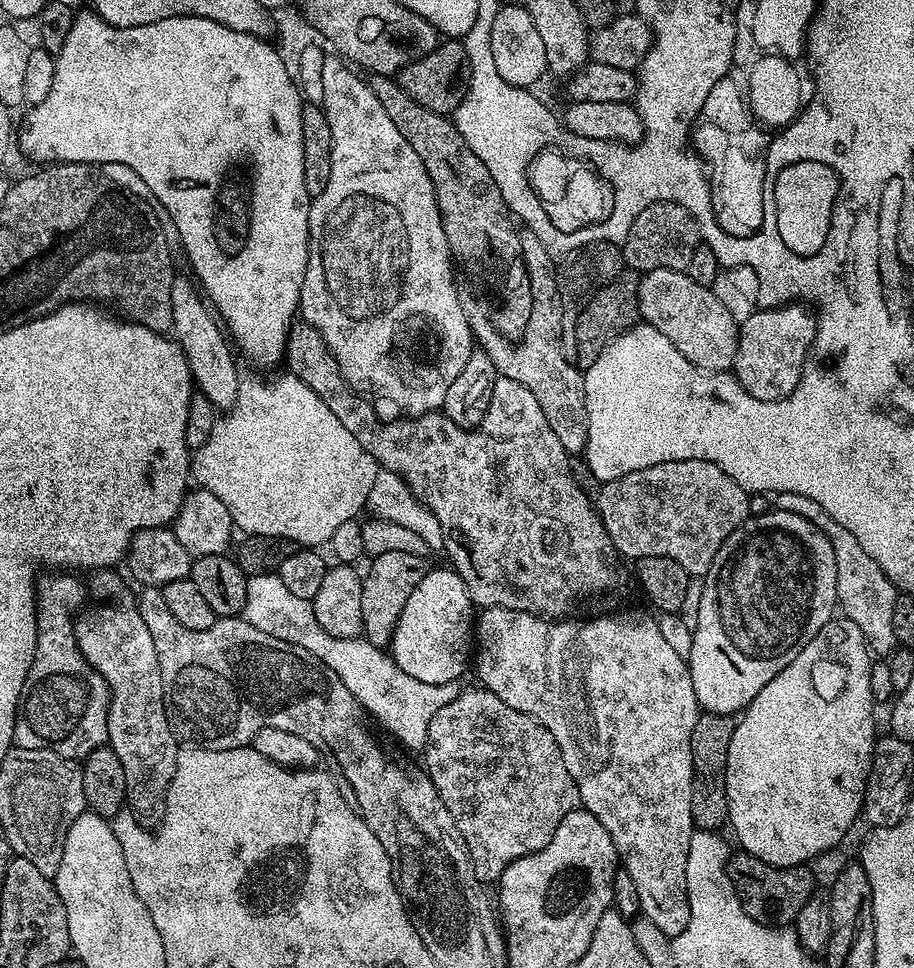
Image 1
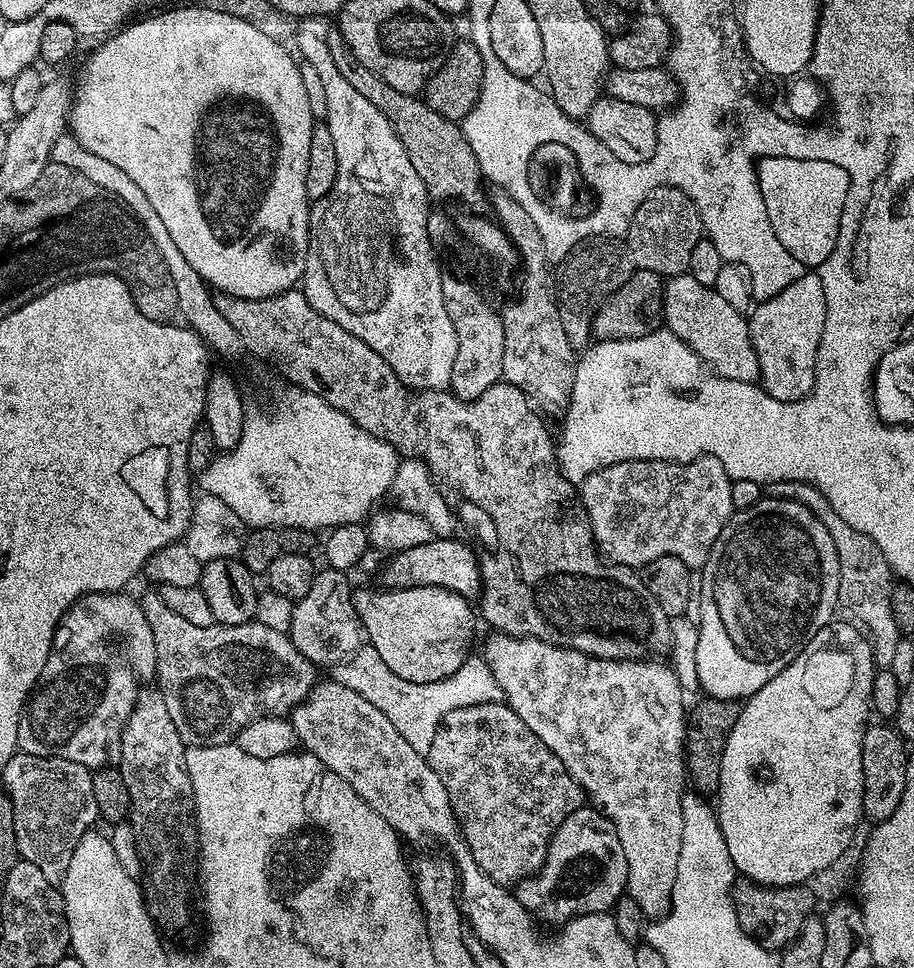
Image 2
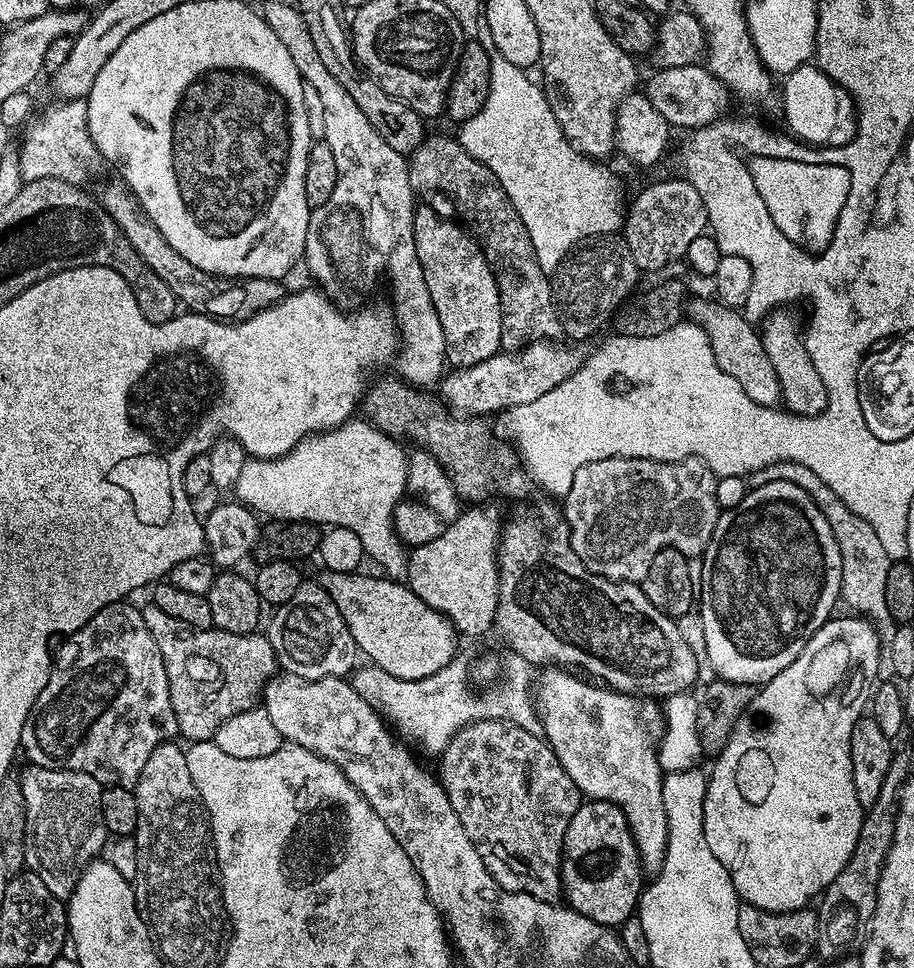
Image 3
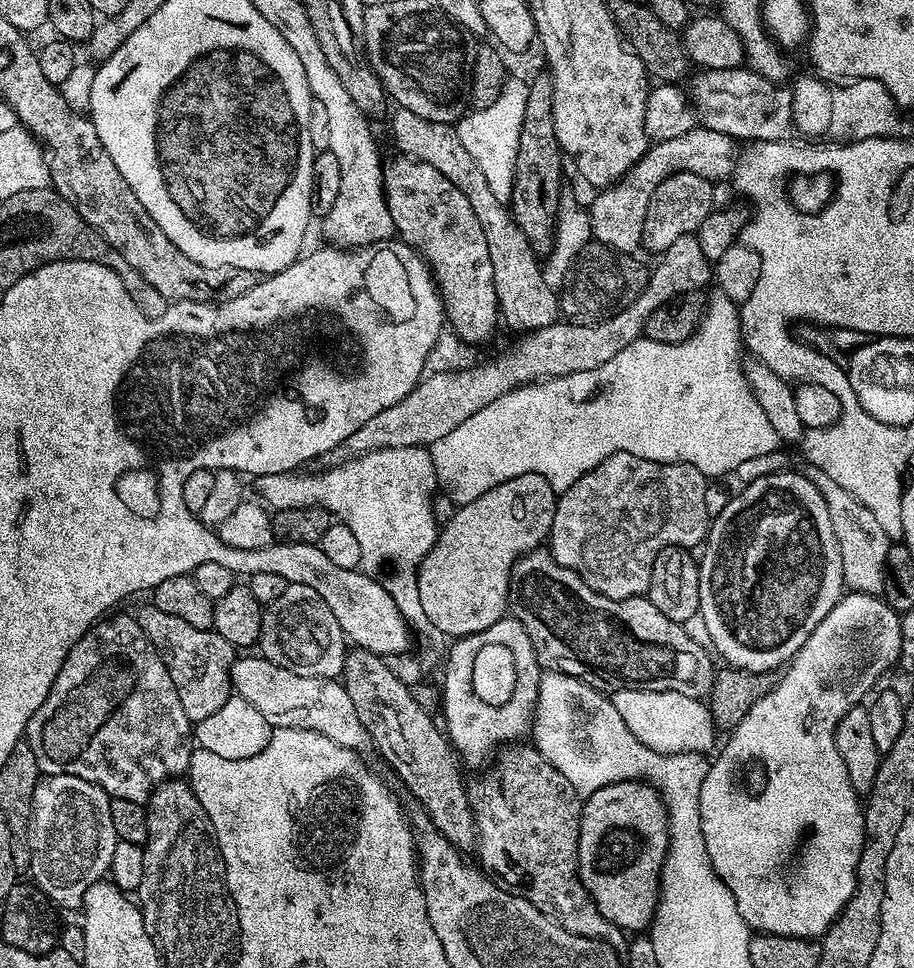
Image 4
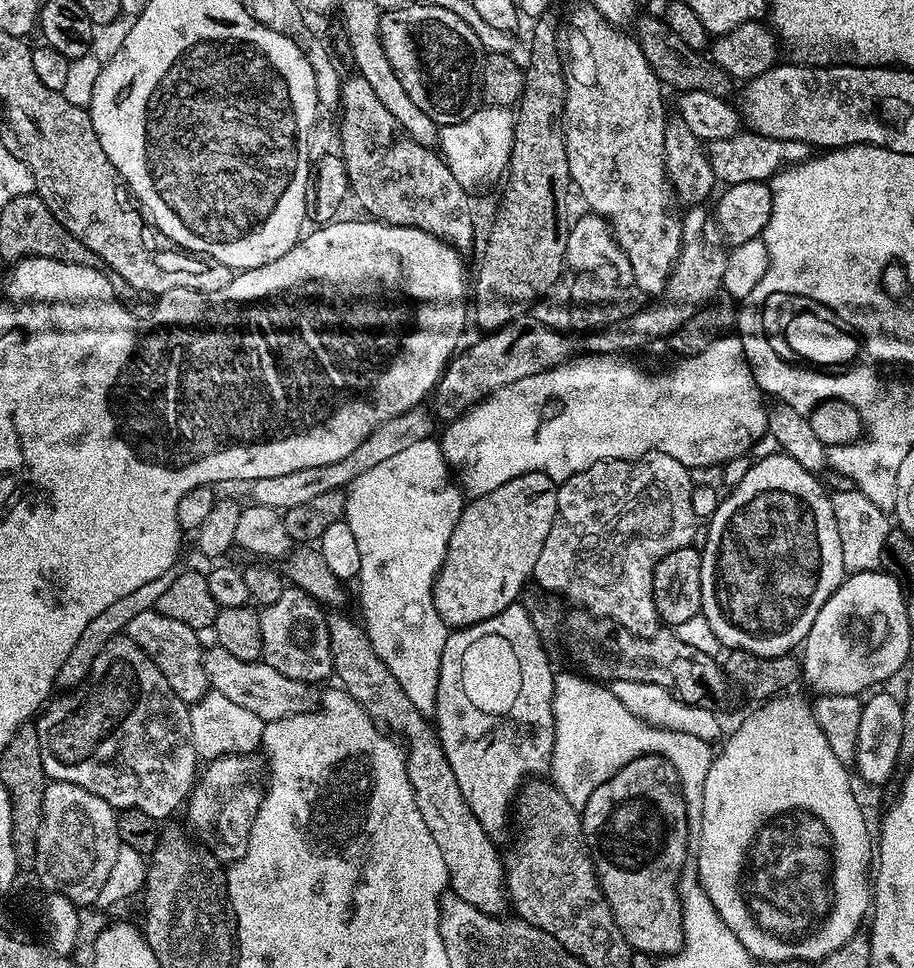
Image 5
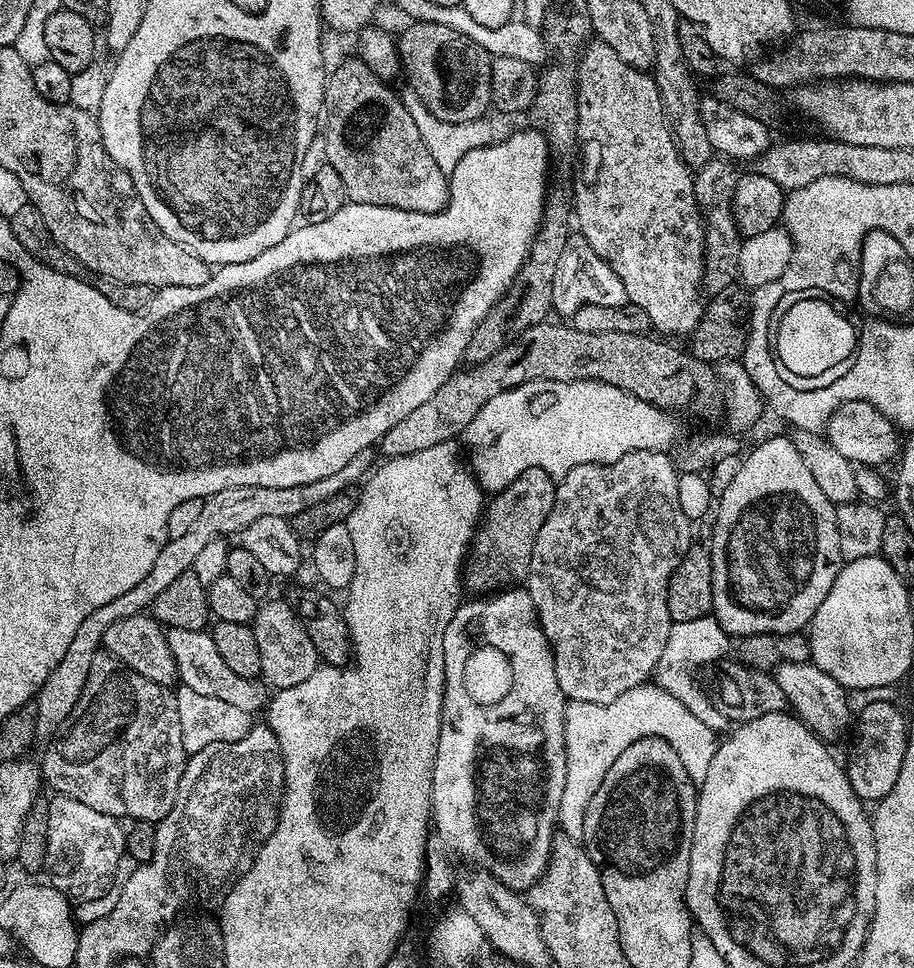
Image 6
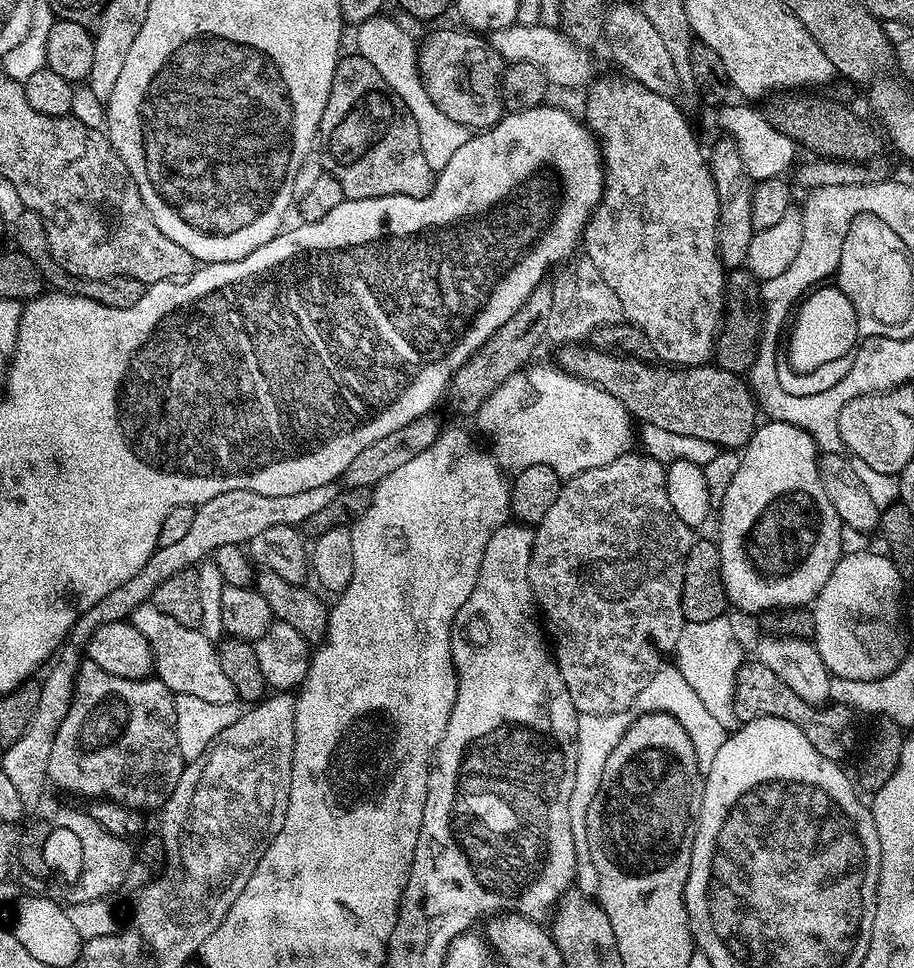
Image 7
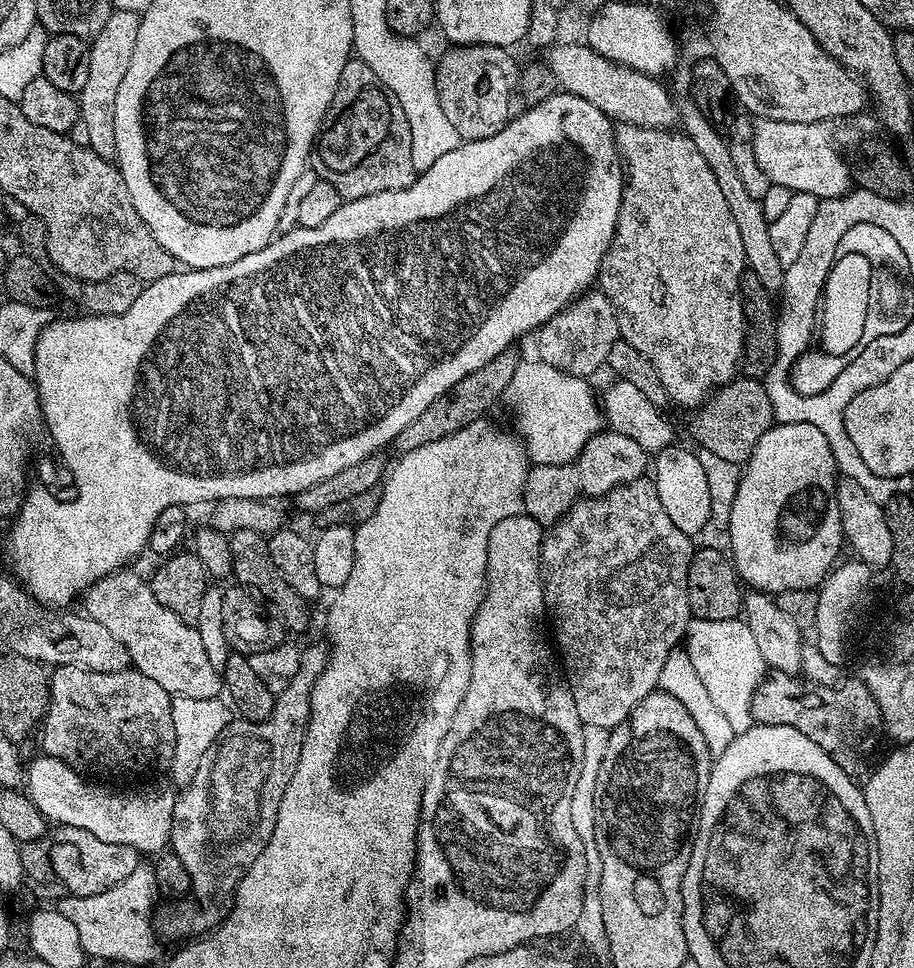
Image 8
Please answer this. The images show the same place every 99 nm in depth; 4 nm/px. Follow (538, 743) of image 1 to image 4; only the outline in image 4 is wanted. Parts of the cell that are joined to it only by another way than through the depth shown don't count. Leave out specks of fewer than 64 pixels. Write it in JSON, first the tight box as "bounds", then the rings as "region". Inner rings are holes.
{"bounds":[466,742,626,950],"region":[[[528,742],[507,745],[484,771],[488,772],[474,777],[466,788],[472,817],[476,820],[476,839],[481,860],[479,863],[483,871],[496,881],[503,892],[526,898],[526,902],[533,904],[539,912],[547,914],[554,923],[562,926],[562,930],[602,940],[617,950],[623,949],[626,944],[625,933],[615,928],[606,918],[602,918],[594,898],[590,898],[586,886],[582,886],[580,881],[578,846],[582,797],[576,793],[574,786],[570,786],[570,782],[566,782],[566,778],[562,778],[562,774],[558,774],[558,770],[554,770],[554,766],[550,766],[550,762],[546,762],[539,750]]]}

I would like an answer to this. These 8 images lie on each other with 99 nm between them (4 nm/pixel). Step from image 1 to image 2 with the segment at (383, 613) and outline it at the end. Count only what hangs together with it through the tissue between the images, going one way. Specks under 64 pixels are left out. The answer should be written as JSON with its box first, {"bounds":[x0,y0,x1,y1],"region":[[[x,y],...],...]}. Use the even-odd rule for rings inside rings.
{"bounds":[384,538,480,598],"region":[[[433,538],[432,540],[395,553],[384,568],[385,589],[413,588],[416,584],[440,584],[452,576],[451,587],[459,596],[476,598],[480,594],[480,561],[468,544],[457,538]]]}

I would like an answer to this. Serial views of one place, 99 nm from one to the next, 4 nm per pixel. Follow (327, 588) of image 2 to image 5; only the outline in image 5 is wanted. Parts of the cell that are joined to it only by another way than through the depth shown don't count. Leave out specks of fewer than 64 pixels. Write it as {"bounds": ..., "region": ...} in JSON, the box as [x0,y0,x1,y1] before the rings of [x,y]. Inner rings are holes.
{"bounds":[260,586,333,682],"region":[[[295,586],[285,587],[278,602],[263,605],[260,621],[264,663],[286,674],[286,678],[305,682],[324,680],[333,675],[328,618],[325,609],[313,596]]]}

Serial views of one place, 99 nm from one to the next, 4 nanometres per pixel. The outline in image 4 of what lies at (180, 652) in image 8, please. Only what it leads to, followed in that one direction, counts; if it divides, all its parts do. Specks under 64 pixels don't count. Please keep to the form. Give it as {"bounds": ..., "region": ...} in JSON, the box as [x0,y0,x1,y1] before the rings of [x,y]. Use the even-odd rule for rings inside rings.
{"bounds":[232,654,369,750],"region":[[[244,654],[233,660],[232,687],[235,695],[246,698],[246,702],[260,711],[262,718],[266,718],[273,729],[309,728],[330,738],[330,742],[338,742],[338,746],[357,750],[369,743],[368,732],[362,722],[358,722],[358,710],[354,710],[354,702],[350,702],[350,694],[346,694],[339,679],[294,674],[294,670],[286,670],[264,659],[263,655],[248,655],[252,654]]]}

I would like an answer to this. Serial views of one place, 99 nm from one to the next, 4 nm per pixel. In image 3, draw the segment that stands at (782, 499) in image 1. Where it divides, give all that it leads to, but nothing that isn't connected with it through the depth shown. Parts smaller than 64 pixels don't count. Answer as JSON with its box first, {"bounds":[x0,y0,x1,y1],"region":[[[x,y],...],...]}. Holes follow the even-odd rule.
{"bounds":[746,462,898,683],"region":[[[782,462],[759,468],[747,476],[746,483],[749,489],[754,489],[766,482],[782,482],[783,480],[794,482],[794,486],[802,486],[802,490],[806,490],[806,494],[810,494],[810,498],[818,506],[818,510],[822,510],[822,514],[826,514],[826,522],[830,522],[830,530],[834,530],[834,542],[838,542],[838,550],[842,554],[840,595],[843,603],[848,603],[852,607],[849,609],[853,613],[872,621],[880,636],[879,662],[875,675],[877,683],[895,681],[897,670],[895,663],[891,661],[889,642],[894,638],[898,625],[890,617],[886,607],[886,574],[890,561],[886,549],[882,547],[882,542],[878,539],[878,534],[874,534],[874,530],[870,526],[870,522],[866,522],[866,518],[854,514],[854,510],[850,510],[850,506],[846,506],[846,502],[842,502],[842,498],[838,498],[838,494],[834,494],[834,490],[830,490],[830,486],[826,486],[826,482],[822,482],[822,478],[818,478],[818,474],[814,474],[814,470],[810,470],[810,466],[802,466],[802,462]]]}

